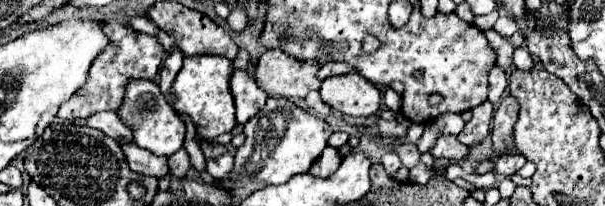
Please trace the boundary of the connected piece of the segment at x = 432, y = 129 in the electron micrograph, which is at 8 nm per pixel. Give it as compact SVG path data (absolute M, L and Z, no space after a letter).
M445 114L445 116L439 116L437 120L433 120L433 122L429 122L429 124L425 126L421 138L417 140L419 152L421 152L421 154L423 154L423 152L429 152L429 150L435 146L437 138L443 136L443 134L459 136L459 132L463 130L463 126L465 126L465 122L463 122L463 118L461 118L459 114Z

